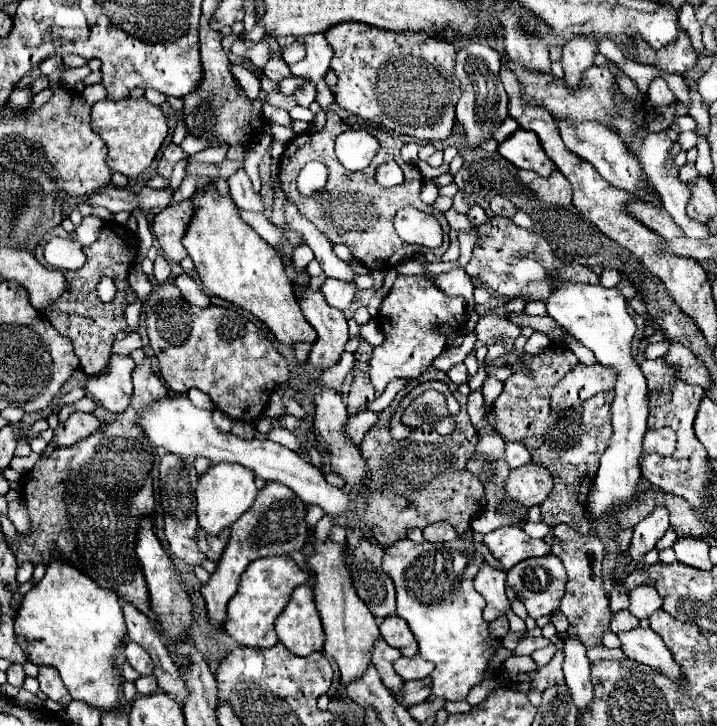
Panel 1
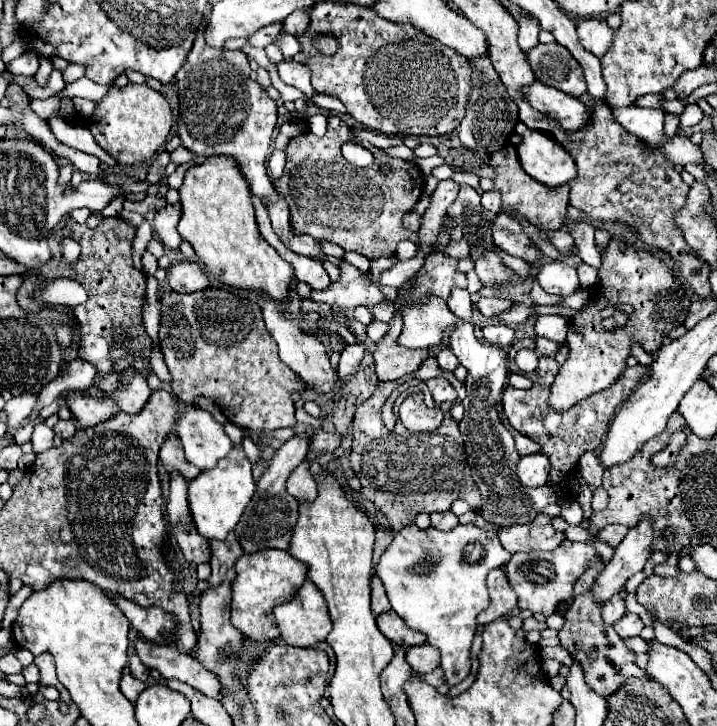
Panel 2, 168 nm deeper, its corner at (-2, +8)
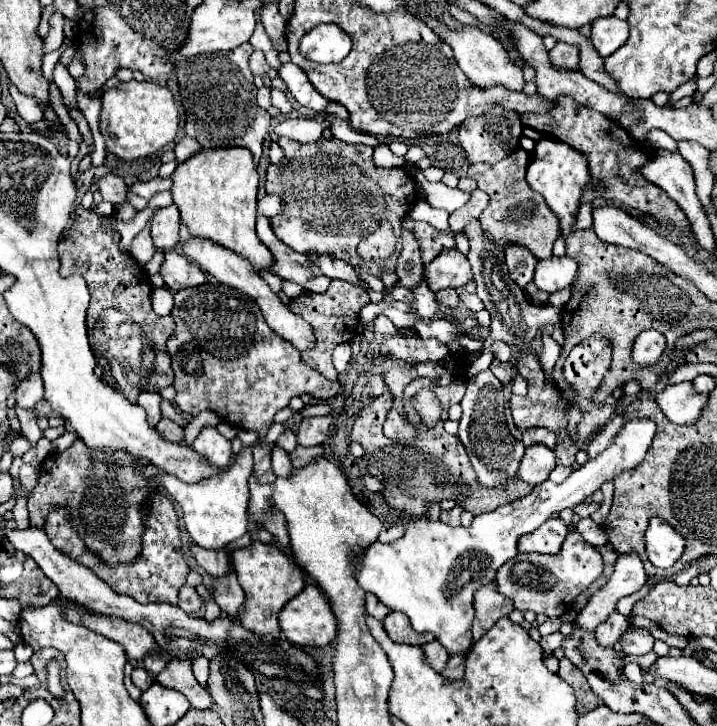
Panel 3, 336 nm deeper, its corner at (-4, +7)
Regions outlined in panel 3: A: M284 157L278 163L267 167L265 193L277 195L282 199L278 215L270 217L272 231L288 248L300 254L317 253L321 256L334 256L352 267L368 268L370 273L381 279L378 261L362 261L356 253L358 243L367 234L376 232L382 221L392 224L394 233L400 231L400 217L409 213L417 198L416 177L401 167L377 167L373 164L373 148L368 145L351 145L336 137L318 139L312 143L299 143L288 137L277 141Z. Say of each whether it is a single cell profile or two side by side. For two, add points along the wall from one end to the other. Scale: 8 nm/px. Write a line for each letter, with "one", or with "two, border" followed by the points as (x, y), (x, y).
A: one

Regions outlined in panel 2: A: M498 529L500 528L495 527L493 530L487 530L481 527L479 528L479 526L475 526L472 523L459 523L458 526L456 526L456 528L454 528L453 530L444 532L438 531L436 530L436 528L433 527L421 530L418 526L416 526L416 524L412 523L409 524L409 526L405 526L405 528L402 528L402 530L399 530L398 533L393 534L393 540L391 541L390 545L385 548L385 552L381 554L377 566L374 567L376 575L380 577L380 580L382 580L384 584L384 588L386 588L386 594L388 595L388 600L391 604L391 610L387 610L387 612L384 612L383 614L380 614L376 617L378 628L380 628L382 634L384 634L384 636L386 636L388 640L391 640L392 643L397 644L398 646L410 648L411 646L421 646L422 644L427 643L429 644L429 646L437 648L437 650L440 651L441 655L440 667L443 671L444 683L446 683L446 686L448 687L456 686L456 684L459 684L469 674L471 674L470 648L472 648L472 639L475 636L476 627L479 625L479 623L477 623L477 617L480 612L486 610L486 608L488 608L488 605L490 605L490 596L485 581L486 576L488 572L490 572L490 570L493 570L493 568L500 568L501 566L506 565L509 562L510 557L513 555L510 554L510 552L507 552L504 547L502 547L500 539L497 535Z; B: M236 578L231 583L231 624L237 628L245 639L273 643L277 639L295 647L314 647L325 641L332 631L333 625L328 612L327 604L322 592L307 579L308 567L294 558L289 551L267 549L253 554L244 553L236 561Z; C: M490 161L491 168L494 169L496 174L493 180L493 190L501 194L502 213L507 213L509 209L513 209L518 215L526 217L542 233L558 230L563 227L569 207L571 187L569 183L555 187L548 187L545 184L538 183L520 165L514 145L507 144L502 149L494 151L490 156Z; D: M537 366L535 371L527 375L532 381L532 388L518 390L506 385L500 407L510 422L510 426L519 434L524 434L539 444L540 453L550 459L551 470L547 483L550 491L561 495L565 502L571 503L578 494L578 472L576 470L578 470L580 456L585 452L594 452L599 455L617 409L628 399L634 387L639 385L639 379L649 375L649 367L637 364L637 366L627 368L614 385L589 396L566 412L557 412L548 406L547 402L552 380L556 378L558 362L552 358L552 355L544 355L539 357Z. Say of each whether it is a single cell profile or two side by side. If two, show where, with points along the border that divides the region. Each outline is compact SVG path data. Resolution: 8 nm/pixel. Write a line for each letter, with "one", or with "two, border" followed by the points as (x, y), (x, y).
A: two, border (391, 608), (409, 627), (420, 631), (426, 637), (427, 642)
B: two, border (306, 578), (290, 599), (278, 604), (272, 610), (280, 637)
C: one
D: one

